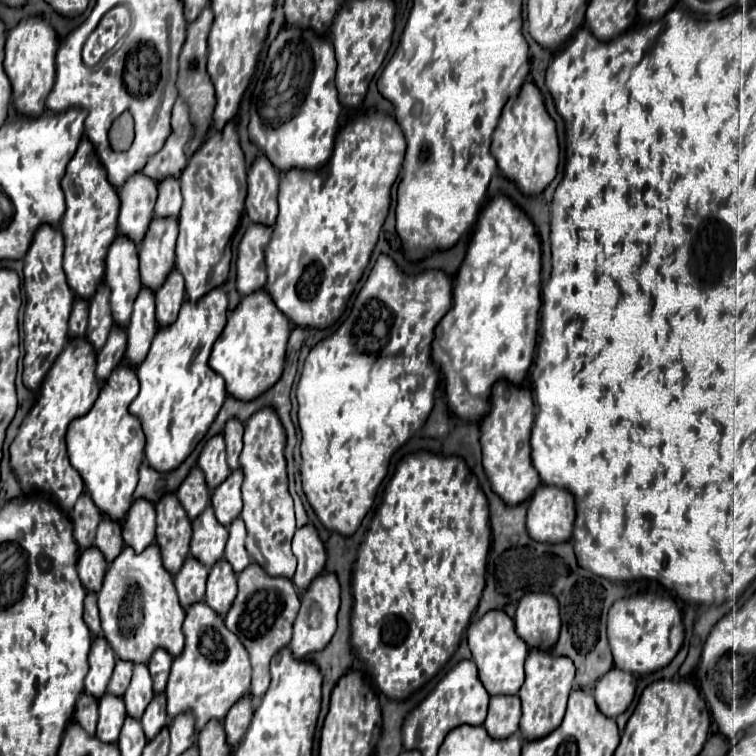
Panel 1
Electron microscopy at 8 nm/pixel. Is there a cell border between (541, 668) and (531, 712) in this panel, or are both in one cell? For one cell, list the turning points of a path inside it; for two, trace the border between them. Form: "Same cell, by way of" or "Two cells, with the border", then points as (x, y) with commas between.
Same cell, by way of (531, 689)

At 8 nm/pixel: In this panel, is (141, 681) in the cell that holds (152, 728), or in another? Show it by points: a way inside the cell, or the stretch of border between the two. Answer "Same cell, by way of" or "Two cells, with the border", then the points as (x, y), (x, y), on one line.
Two cells, with the border (140, 720), (143, 717), (145, 710), (148, 708), (148, 705), (152, 702), (152, 699), (154, 698), (155, 694)

